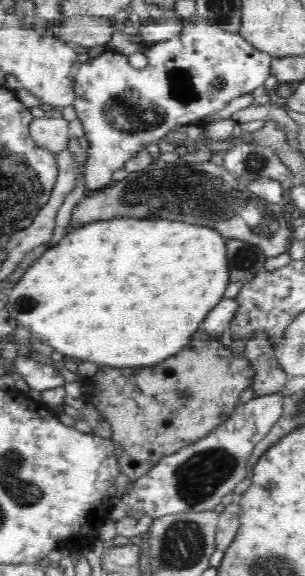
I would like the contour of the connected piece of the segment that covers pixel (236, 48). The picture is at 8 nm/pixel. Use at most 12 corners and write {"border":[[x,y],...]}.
{"border":[[198,17],[74,74],[86,191],[261,87],[272,57]]}

